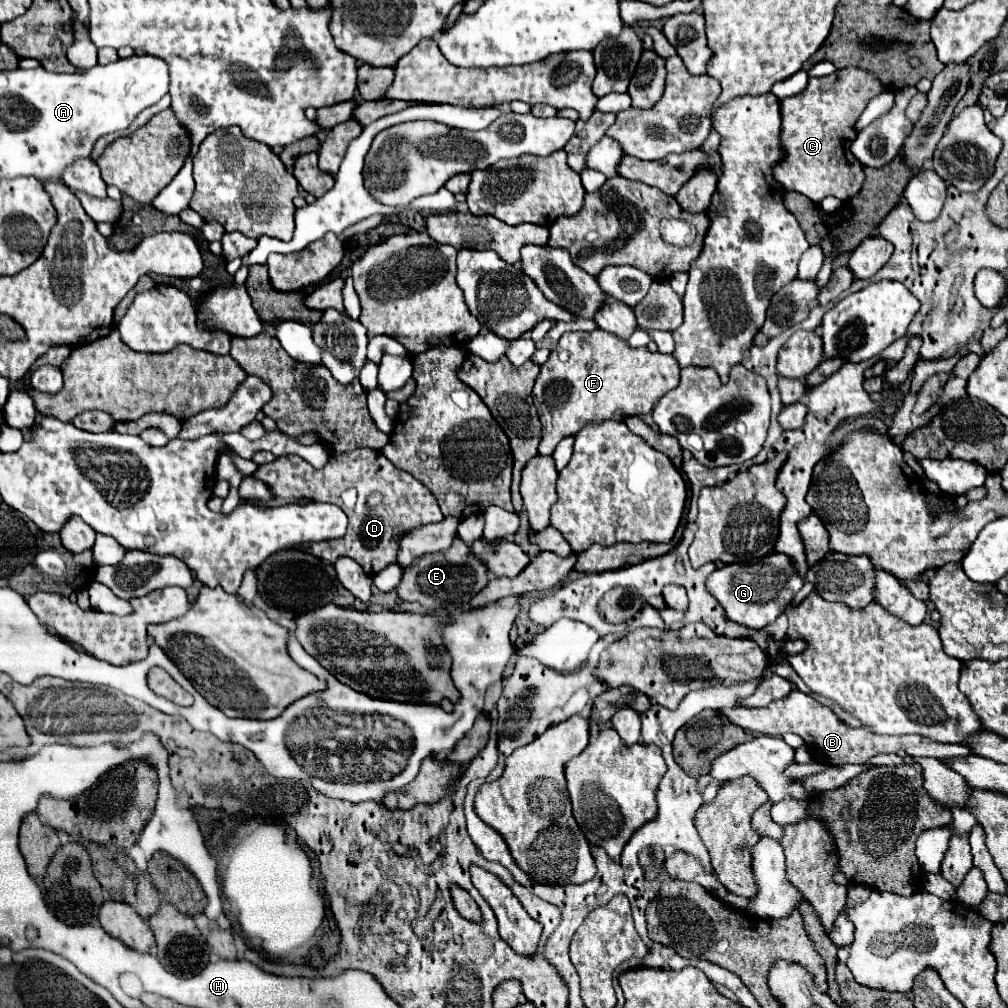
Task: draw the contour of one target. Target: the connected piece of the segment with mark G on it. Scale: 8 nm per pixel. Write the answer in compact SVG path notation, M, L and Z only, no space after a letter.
M769 553L755 563L731 563L715 569L707 577L707 591L715 595L729 621L745 625L749 629L763 629L771 625L781 611L793 601L793 595L801 589L803 579L795 575L787 555Z

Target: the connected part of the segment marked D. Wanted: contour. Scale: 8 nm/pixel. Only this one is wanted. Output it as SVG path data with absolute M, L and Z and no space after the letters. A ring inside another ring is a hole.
M367 447L353 449L347 453L329 453L329 461L325 463L323 469L313 469L311 463L307 463L299 455L281 455L273 463L261 465L253 475L271 487L273 495L277 497L277 501L273 503L275 507L295 503L299 497L339 505L349 517L347 535L341 539L333 539L331 543L311 543L311 547L299 549L329 563L335 563L341 555L347 555L355 559L367 575L379 573L381 569L385 569L389 563L395 561L401 539L395 533L397 529L411 531L429 523L439 523L443 519L443 513L435 497L431 495L431 491L427 491L427 487L423 487L423 483L419 483L407 471L397 469L381 451L373 451ZM347 487L355 487L359 493L357 505L353 509L343 507L341 501L341 491ZM373 491L379 491L383 495L383 501L375 507L367 503Z

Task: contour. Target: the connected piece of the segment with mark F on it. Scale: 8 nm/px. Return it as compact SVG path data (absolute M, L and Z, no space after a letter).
M601 329L591 333L573 331L561 335L557 347L551 351L551 357L545 365L541 365L541 373L533 387L533 401L541 419L541 443L539 455L551 455L557 443L569 435L575 435L585 423L603 423L609 419L623 421L629 415L647 415L655 407L655 403L679 385L679 363L673 355L651 353L647 347L633 349L617 335L607 335Z

